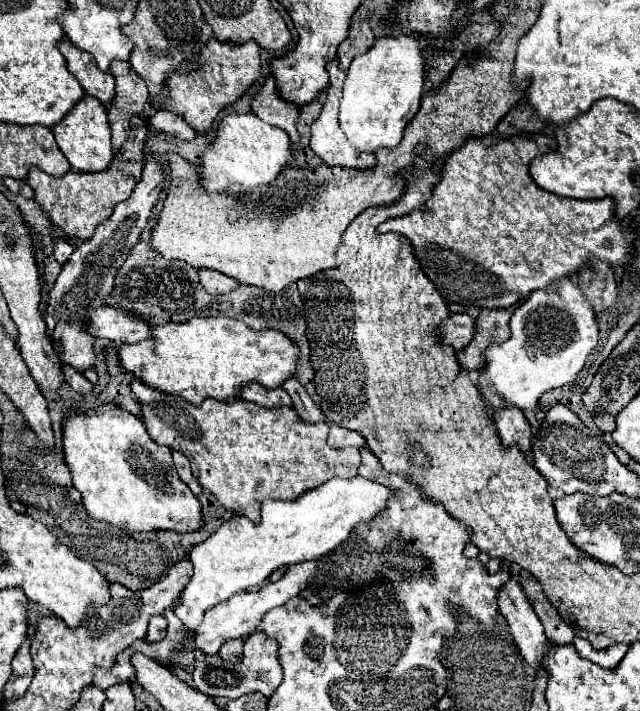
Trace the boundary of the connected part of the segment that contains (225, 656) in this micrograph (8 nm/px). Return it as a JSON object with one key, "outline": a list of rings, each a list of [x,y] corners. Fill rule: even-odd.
{"outline":[[[230,640],[230,642],[226,642],[220,648],[218,656],[224,662],[240,662],[240,658],[242,658],[242,646],[244,646],[244,640]]]}

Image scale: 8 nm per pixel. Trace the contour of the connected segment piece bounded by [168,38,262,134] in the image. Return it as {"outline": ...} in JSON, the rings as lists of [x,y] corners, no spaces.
{"outline":[[[210,38],[202,44],[202,52],[206,52],[206,64],[202,70],[194,74],[172,74],[168,78],[170,86],[170,106],[168,110],[182,116],[184,122],[194,128],[198,134],[206,134],[212,128],[214,118],[230,104],[238,102],[246,90],[262,76],[260,68],[260,46],[256,42],[246,44],[228,44],[216,38]]]}

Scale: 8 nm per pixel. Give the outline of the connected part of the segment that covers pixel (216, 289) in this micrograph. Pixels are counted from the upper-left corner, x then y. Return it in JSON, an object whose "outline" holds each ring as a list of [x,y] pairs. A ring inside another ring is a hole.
{"outline":[[[200,270],[200,282],[214,296],[228,294],[240,286],[240,282],[234,282],[234,278],[216,270]]]}

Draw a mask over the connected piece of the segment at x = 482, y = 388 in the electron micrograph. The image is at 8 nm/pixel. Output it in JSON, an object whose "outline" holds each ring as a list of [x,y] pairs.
{"outline":[[[562,278],[554,282],[554,286],[548,286],[546,290],[534,290],[528,300],[516,308],[516,312],[510,318],[510,338],[504,344],[490,346],[484,354],[486,364],[480,370],[478,376],[478,392],[482,400],[486,402],[488,412],[494,416],[498,410],[506,406],[514,406],[518,410],[536,410],[540,396],[548,390],[562,388],[576,380],[578,372],[584,368],[586,356],[598,342],[598,326],[592,312],[592,306],[584,298],[578,286],[572,284],[572,280]]]}

